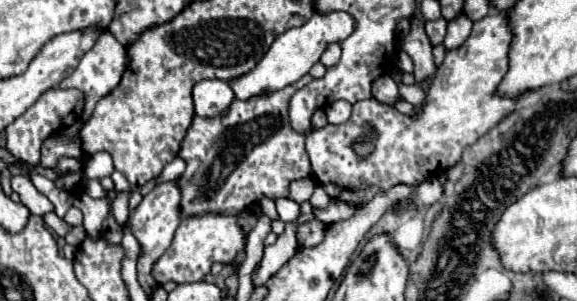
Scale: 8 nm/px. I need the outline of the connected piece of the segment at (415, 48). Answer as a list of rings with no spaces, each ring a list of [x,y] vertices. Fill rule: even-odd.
[[[415,16],[411,20],[411,30],[403,40],[403,50],[413,58],[415,64],[415,78],[417,80],[425,80],[429,76],[433,76],[435,72],[435,64],[433,64],[433,56],[431,56],[431,42],[429,36],[425,34],[425,22],[421,16]]]

